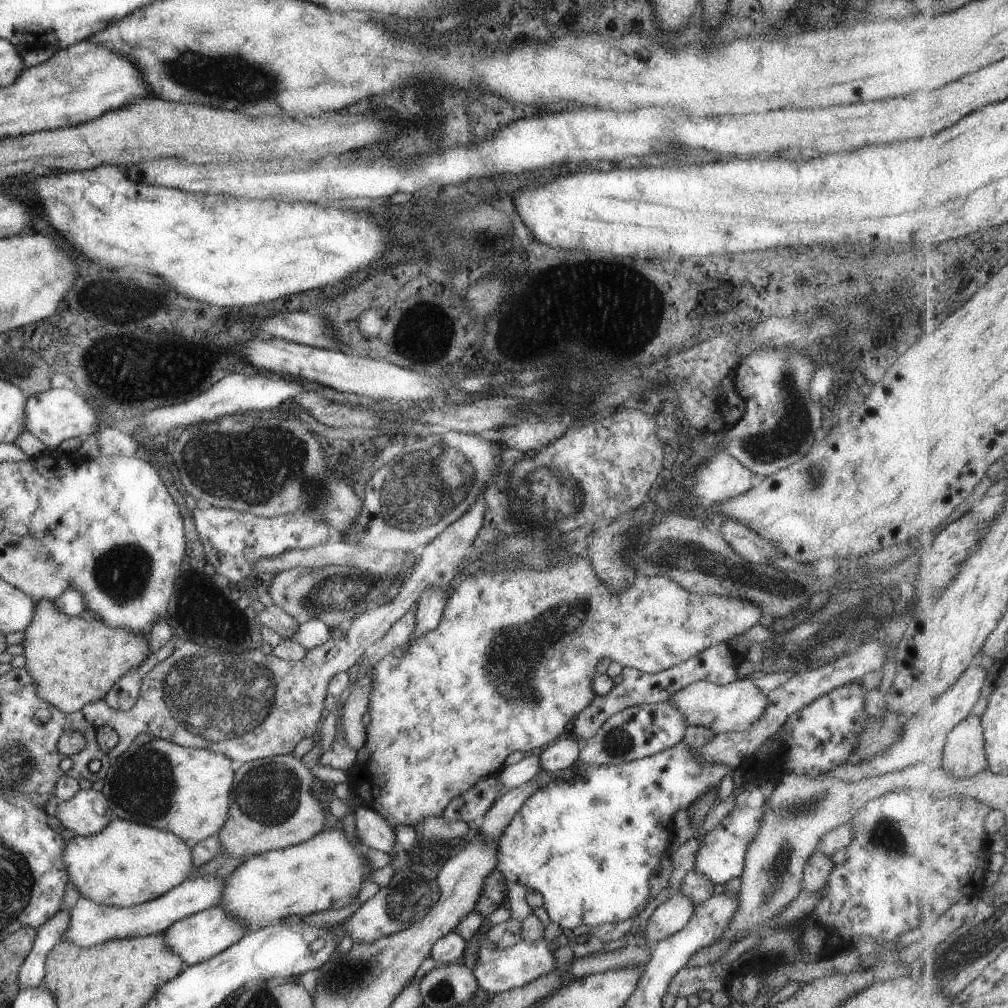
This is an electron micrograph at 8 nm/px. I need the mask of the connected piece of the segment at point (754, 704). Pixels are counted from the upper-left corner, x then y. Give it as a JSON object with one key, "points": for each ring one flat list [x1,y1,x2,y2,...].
{"points":[[747,676,724,685,697,681,677,690,669,702,673,702,673,708,677,708,677,712,685,718,685,726,701,726,717,734,747,730,749,724,753,724,763,714,767,706,765,696]]}

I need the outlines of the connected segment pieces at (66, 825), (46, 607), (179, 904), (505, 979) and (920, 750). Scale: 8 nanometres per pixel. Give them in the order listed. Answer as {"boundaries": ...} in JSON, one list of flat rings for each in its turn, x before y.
{"boundaries":[[[79,789,69,800,57,802,55,817,64,829,84,837,99,832,112,818,102,791]],[[37,599,34,600,32,622,23,630,19,644,22,647,21,656,25,658,25,670,29,670,33,678,35,694,58,711,71,714,85,704,101,700,127,670,139,666,141,660,149,654,148,638,137,636,125,628,109,628,101,620,83,620,77,615,63,614,53,606,53,601]],[[207,875,187,878,153,900,121,908,95,904,91,900,80,896,70,910,69,926,61,934,60,941,63,942,65,940,69,944,77,944,79,948,89,948,108,940,137,938,161,933,169,924,173,924,181,917,189,916,209,906,217,905,217,900,221,900,223,886,225,886,225,882,223,882,222,878,217,878,217,876]],[[479,932,474,933,470,940,475,940,477,935,477,944,479,948,475,950,475,962,473,962,473,974,475,982,481,990,487,991,492,994,499,994,507,989,519,988,531,980,535,980,537,976,543,976,547,974,549,970,555,969,555,958,549,951,549,944,545,944,547,940,539,938,531,944,520,940,517,944,511,946,511,948,497,948,497,946,491,946,487,936]],[[976,662,961,676,961,680,949,692,945,692,937,700,935,706,925,705,925,708,919,708,913,716,902,720,901,732,897,737,890,738,887,748,876,749,867,760,847,762,843,766,833,768,831,777,843,780,843,782,857,782,857,780,867,780,873,776,897,772,901,768,907,768,907,766,913,766,917,763,936,764,937,769,941,772,947,738,956,726,973,715,975,706,982,698,981,692,983,692,987,676,990,676,989,672,985,668,981,668,981,665]]]}

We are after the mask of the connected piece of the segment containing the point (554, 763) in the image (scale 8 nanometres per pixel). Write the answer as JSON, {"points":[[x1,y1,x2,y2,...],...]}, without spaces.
{"points":[[559,738,538,751,539,768,551,775,557,770,575,765,580,748,573,738]]}

